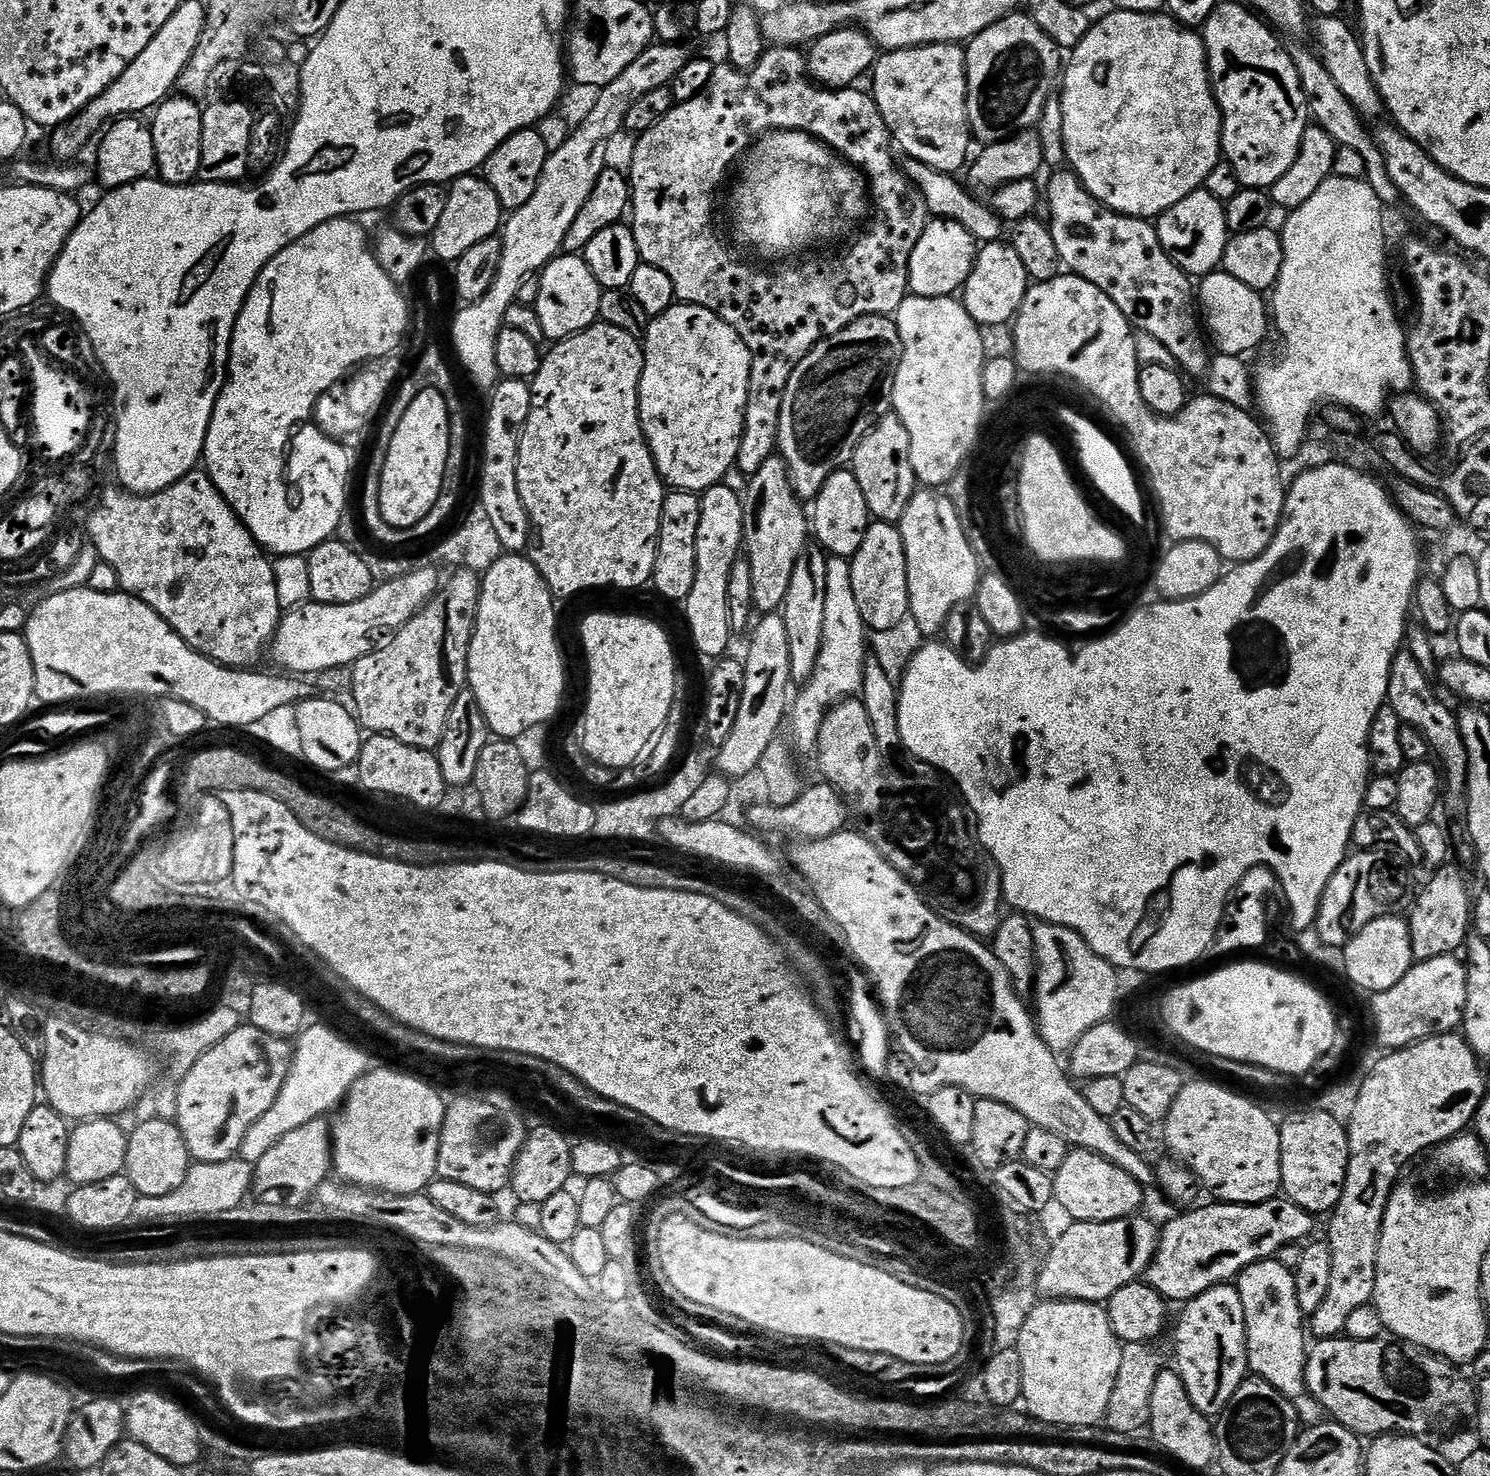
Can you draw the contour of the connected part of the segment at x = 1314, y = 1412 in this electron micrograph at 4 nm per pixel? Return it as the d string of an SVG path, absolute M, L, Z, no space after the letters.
M1276 1259L1259 1260L1241 1272L1235 1281L1242 1298L1248 1339L1248 1366L1253 1377L1265 1380L1291 1400L1301 1425L1325 1423L1326 1413L1308 1392L1304 1381L1304 1367L1308 1361L1309 1345L1304 1345L1306 1317L1298 1306L1298 1290L1294 1290L1293 1269L1280 1265Z

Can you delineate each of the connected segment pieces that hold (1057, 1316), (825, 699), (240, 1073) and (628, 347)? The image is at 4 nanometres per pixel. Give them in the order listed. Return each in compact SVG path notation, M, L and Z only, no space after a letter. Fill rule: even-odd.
M1050 1300L1037 1303L1018 1331L1014 1347L1022 1358L1022 1386L1024 1387L1022 1400L1025 1405L1028 1403L1027 1415L1038 1418L1047 1424L1057 1424L1058 1426L1097 1426L1105 1419L1107 1407L1110 1406L1110 1396L1114 1392L1115 1380L1118 1378L1120 1367L1123 1366L1124 1361L1122 1360L1122 1342L1114 1334L1107 1311L1101 1305L1087 1304L1081 1300Z
M828 556L826 570L826 620L822 626L822 648L816 659L814 674L795 693L786 716L786 728L792 731L790 744L797 753L815 753L816 739L822 730L822 722L828 709L844 700L855 697L862 686L864 661L869 652L864 641L866 629L862 622L862 610L854 598L852 565L845 557Z
M245 1023L198 1058L175 1089L178 1110L175 1123L193 1161L226 1162L239 1153L246 1130L274 1106L274 1098L278 1098L278 1090L282 1090L292 1065L293 1051L289 1041Z
M597 322L578 334L553 343L549 348L552 349L543 353L540 369L530 381L532 405L524 429L520 431L520 457L516 467L518 490L531 524L532 565L539 570L542 579L557 597L576 596L579 592L590 591L591 588L640 588L652 579L656 561L656 536L660 532L662 506L666 495L666 485L660 478L659 470L656 469L652 451L644 441L644 431L640 425L640 379L644 369L644 350L641 341L626 334L626 330L618 330L618 326Z

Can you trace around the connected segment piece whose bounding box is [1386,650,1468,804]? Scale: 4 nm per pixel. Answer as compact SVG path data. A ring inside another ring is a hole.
M1407 650L1397 652L1394 662L1390 666L1390 682L1388 683L1387 707L1398 714L1401 724L1409 724L1414 730L1422 734L1429 749L1438 761L1442 773L1442 784L1446 789L1446 800L1450 803L1461 803L1462 797L1468 791L1468 759L1466 748L1462 746L1460 727L1456 721L1457 713L1451 712L1442 701L1436 697L1432 689L1433 681L1422 672L1417 659Z

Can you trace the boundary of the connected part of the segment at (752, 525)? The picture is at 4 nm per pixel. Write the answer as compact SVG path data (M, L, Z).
M778 454L766 458L762 470L751 476L748 488L742 493L742 499L743 551L750 566L752 606L757 613L772 614L784 607L786 590L790 590L790 574L794 572L794 562L804 552L810 540L810 520L806 515L805 505L792 489L788 464Z

